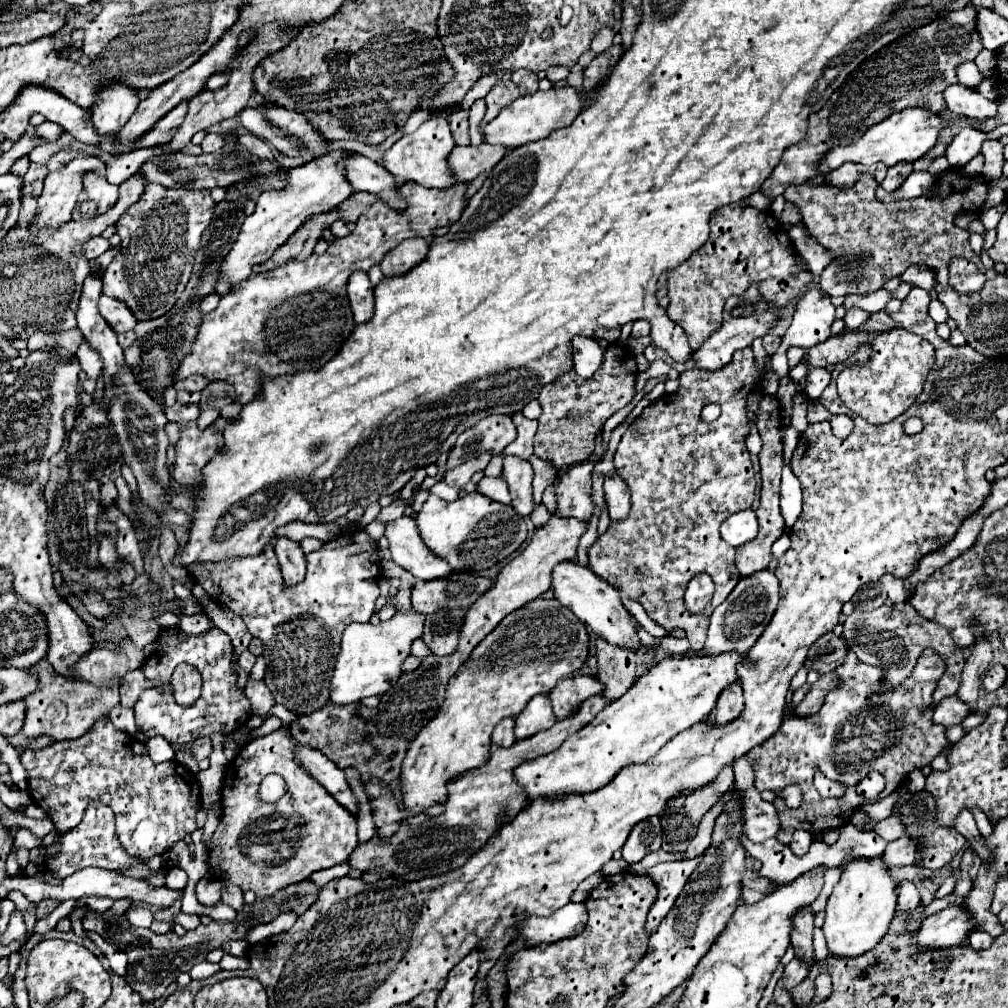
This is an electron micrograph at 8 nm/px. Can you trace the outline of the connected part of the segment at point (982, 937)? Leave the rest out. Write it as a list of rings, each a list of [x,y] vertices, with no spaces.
[[[972,932],[970,934],[970,938],[968,938],[968,942],[970,942],[970,946],[974,948],[974,950],[982,950],[982,948],[988,948],[990,944],[992,944],[992,936],[990,934],[986,934],[986,932]]]

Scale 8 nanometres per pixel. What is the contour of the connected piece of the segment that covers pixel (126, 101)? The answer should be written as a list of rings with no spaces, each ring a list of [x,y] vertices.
[[[108,86],[102,92],[102,98],[92,106],[92,120],[102,134],[118,134],[126,120],[134,114],[138,106],[138,96],[126,86]]]

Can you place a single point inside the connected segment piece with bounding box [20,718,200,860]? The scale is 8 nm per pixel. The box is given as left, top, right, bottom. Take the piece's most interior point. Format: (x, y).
(154, 804)

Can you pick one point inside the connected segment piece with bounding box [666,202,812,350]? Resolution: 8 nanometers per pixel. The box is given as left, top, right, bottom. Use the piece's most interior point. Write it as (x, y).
(746, 246)

